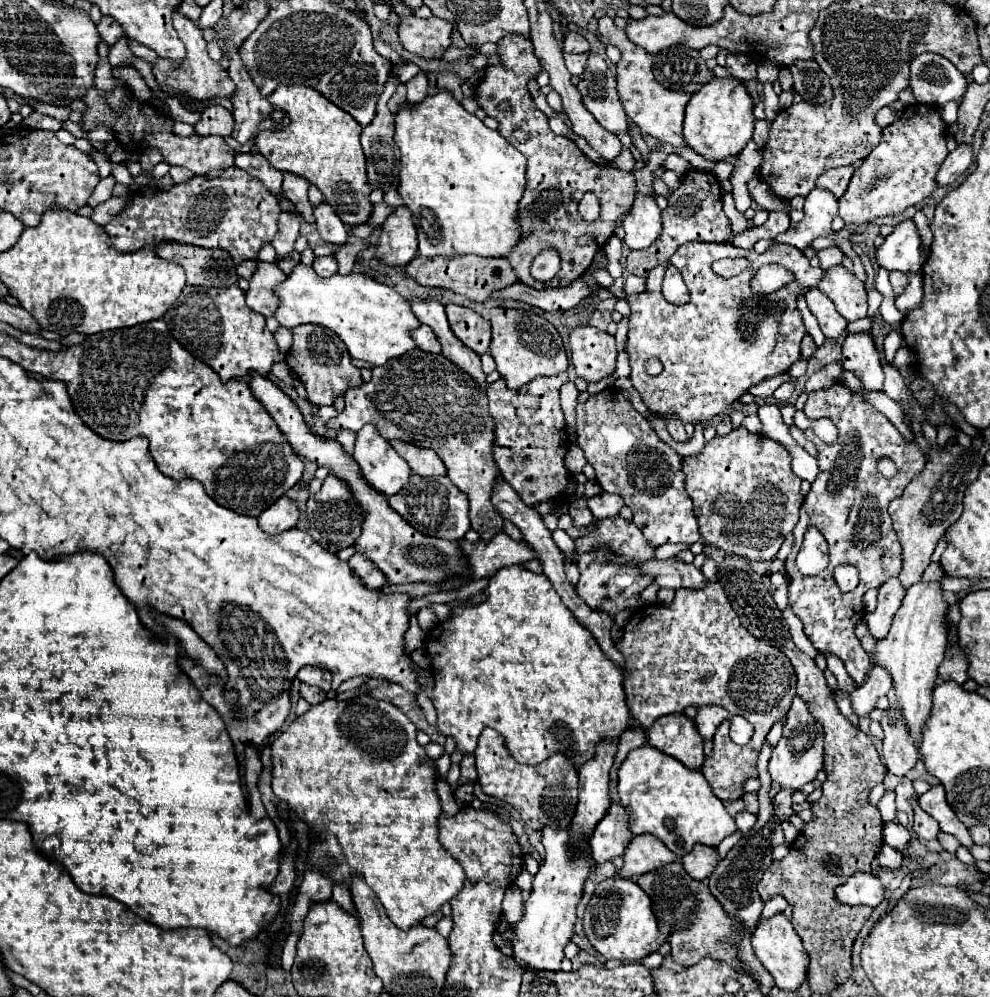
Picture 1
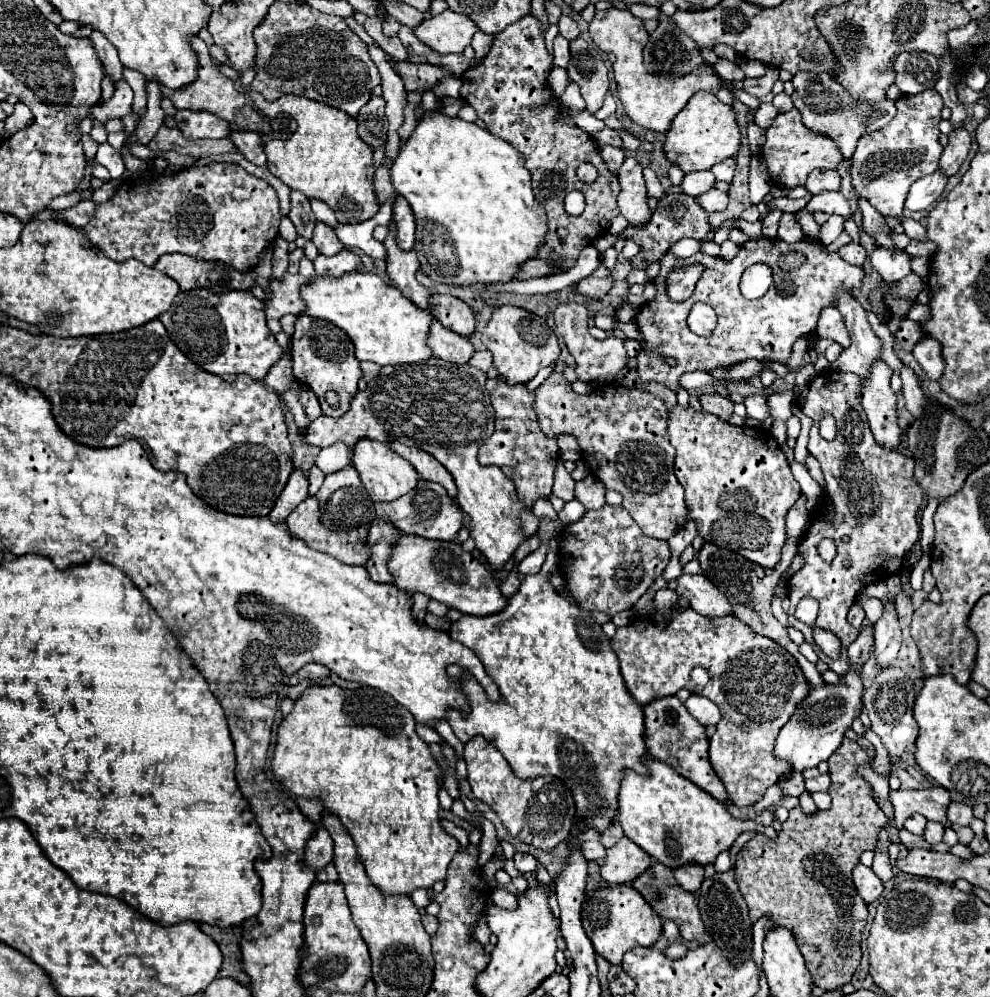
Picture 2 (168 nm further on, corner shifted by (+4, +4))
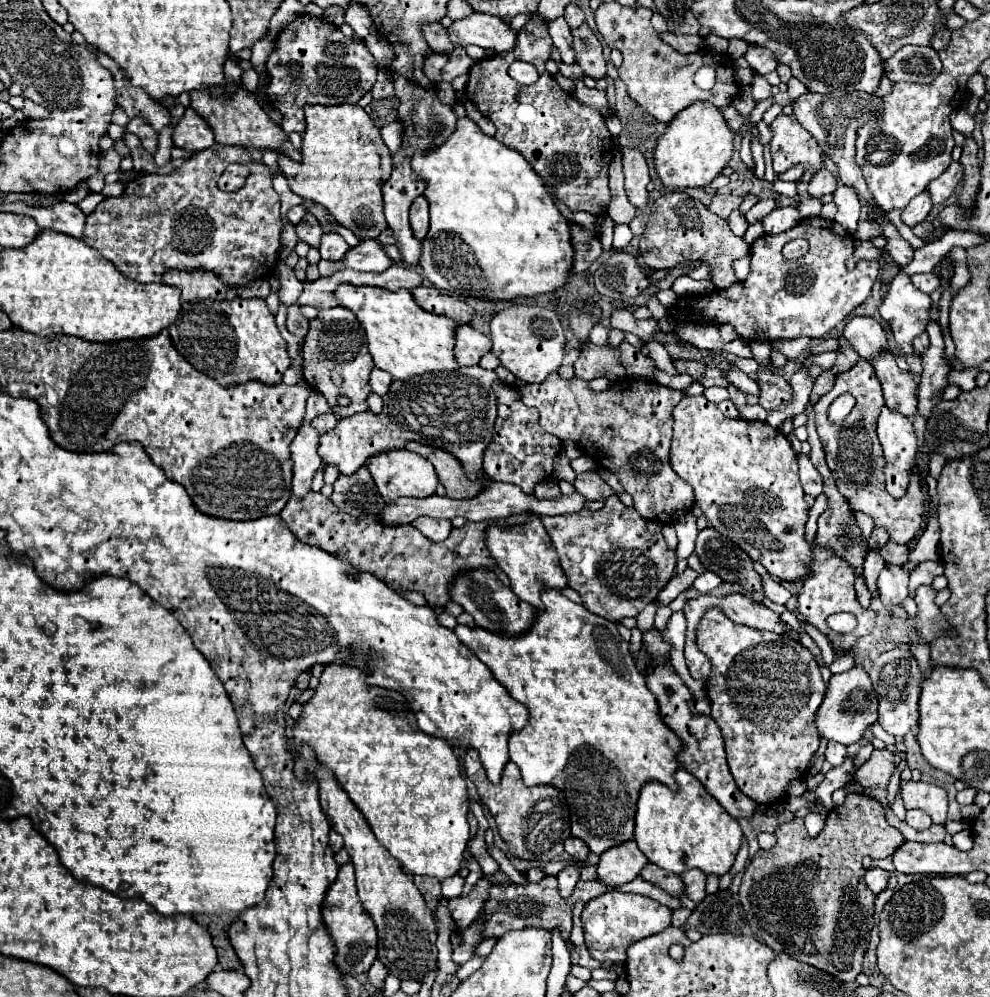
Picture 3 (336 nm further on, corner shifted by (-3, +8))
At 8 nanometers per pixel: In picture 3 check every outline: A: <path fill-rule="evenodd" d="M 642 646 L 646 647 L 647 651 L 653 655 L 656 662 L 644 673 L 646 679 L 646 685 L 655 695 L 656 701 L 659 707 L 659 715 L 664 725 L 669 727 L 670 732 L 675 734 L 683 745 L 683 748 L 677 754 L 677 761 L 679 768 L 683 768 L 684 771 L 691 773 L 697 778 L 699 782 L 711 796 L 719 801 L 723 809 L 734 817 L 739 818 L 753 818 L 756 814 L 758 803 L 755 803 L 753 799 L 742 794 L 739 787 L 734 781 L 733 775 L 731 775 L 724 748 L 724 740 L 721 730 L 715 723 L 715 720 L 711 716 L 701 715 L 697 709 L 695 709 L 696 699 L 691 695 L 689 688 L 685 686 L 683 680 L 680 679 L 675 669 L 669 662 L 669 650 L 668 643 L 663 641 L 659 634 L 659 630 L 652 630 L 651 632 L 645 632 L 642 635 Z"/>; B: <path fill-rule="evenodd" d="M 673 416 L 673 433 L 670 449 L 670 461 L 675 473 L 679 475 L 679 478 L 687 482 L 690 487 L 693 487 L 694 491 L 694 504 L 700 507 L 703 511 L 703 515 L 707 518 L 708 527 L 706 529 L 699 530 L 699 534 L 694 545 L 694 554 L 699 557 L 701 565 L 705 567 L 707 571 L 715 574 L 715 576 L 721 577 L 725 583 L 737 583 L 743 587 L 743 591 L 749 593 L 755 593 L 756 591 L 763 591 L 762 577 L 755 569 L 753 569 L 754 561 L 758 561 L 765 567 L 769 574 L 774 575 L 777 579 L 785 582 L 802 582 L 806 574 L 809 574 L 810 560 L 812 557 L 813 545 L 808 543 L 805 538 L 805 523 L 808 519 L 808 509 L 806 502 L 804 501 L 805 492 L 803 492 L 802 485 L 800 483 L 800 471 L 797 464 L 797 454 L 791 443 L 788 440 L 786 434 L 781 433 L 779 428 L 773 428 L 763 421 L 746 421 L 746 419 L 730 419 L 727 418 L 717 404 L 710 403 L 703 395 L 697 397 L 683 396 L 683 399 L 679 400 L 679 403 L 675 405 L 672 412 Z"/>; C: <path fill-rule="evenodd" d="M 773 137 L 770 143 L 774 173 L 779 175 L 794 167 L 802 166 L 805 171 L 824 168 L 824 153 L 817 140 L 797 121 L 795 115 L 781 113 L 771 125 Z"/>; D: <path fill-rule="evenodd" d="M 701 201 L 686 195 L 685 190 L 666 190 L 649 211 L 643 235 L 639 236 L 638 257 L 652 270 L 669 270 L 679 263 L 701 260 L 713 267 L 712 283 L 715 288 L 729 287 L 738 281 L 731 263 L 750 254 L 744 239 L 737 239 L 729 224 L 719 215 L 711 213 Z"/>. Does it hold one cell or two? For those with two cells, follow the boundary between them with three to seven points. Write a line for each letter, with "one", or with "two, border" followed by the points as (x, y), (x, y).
A: one
B: two, border (708, 526), (710, 525), (735, 543), (753, 562)
C: one
D: one

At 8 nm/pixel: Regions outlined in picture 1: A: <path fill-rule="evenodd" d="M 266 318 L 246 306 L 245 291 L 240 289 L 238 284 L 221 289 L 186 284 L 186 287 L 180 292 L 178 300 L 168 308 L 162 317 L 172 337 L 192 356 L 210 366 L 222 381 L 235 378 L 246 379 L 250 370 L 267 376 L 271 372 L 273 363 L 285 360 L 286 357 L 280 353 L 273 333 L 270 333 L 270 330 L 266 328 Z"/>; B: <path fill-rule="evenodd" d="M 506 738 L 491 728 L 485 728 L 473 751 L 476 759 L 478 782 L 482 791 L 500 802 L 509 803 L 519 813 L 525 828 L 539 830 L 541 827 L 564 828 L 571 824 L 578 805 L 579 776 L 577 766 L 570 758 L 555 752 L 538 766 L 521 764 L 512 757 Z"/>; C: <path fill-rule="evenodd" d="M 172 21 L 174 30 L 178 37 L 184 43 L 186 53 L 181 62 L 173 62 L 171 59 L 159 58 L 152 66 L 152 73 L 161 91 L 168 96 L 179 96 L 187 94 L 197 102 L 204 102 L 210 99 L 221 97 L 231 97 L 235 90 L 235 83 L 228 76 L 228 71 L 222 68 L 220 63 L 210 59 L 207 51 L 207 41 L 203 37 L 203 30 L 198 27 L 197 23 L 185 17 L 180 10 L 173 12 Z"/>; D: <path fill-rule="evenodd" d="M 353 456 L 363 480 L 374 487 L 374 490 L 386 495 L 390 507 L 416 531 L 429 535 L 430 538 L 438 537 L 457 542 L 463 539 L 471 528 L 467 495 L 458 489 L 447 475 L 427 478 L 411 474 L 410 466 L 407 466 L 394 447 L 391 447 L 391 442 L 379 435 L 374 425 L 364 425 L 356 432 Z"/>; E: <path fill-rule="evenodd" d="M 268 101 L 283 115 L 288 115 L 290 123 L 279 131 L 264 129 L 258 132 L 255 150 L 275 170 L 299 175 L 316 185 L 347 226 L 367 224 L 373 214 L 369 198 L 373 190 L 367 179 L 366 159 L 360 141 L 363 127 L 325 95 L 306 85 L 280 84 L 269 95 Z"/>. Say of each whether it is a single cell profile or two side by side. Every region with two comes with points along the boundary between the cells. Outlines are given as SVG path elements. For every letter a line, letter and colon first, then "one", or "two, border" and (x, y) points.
A: one
B: one
C: one
D: two, border (410, 473), (405, 485), (388, 497)
E: one

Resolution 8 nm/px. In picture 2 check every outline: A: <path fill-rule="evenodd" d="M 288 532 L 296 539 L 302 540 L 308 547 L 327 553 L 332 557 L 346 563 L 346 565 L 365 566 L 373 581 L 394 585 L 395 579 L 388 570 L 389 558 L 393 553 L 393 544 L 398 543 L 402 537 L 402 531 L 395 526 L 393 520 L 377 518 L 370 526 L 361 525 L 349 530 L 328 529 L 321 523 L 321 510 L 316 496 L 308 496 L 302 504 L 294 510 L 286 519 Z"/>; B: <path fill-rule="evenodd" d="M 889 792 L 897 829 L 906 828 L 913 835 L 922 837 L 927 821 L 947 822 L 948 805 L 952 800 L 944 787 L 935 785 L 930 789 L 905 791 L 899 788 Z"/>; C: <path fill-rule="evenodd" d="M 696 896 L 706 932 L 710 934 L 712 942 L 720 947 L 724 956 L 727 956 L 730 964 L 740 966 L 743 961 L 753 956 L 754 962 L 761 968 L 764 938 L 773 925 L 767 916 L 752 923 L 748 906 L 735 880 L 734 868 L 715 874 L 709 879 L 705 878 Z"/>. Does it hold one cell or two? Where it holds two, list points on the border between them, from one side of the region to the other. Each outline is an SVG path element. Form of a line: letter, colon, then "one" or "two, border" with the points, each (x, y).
A: two, border (369, 526), (366, 548), (370, 555), (365, 566)
B: two, border (927, 820), (921, 814), (915, 812), (903, 823), (903, 827)
C: two, border (753, 924), (751, 947), (753, 955)

